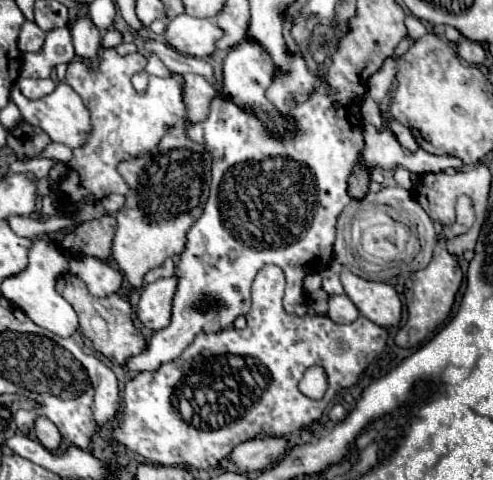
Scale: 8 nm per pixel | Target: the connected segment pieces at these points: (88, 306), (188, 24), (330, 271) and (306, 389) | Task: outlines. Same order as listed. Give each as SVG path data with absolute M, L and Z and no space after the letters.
M62 275L56 283L56 291L74 307L80 319L82 333L92 341L94 349L100 351L104 357L108 357L114 365L124 365L124 361L130 355L142 353L142 347L146 347L146 341L142 339L142 333L136 329L132 321L132 307L128 301L128 291L120 289L118 293L112 293L110 297L94 297L88 293L86 285L74 277L74 275Z
M182 13L170 19L164 37L166 43L182 55L206 57L214 51L214 43L222 37L222 29L210 19L198 19Z
M336 261L330 263L326 269L320 271L320 277L322 277L322 289L324 289L328 295L344 293L342 283L340 283L340 271L342 271L342 265L336 263Z
M310 367L302 381L300 381L300 391L310 397L310 399L322 399L322 393L320 393L320 385L326 385L326 375L324 375L324 369L322 367Z

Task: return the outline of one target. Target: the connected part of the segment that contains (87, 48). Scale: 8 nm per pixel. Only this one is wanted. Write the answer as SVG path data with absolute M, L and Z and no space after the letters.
M88 3L80 5L80 19L72 23L72 41L76 55L82 59L92 59L100 51L100 29L92 27L92 21L88 19Z

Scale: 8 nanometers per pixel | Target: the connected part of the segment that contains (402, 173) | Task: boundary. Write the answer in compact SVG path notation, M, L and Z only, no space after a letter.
M396 167L394 169L394 181L396 181L396 185L400 185L404 189L410 189L412 187L412 173L404 167Z

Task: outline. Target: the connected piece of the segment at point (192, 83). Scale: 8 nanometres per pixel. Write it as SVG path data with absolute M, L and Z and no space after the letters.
M182 75L184 81L184 105L190 121L204 121L210 101L216 97L216 89L202 75Z

